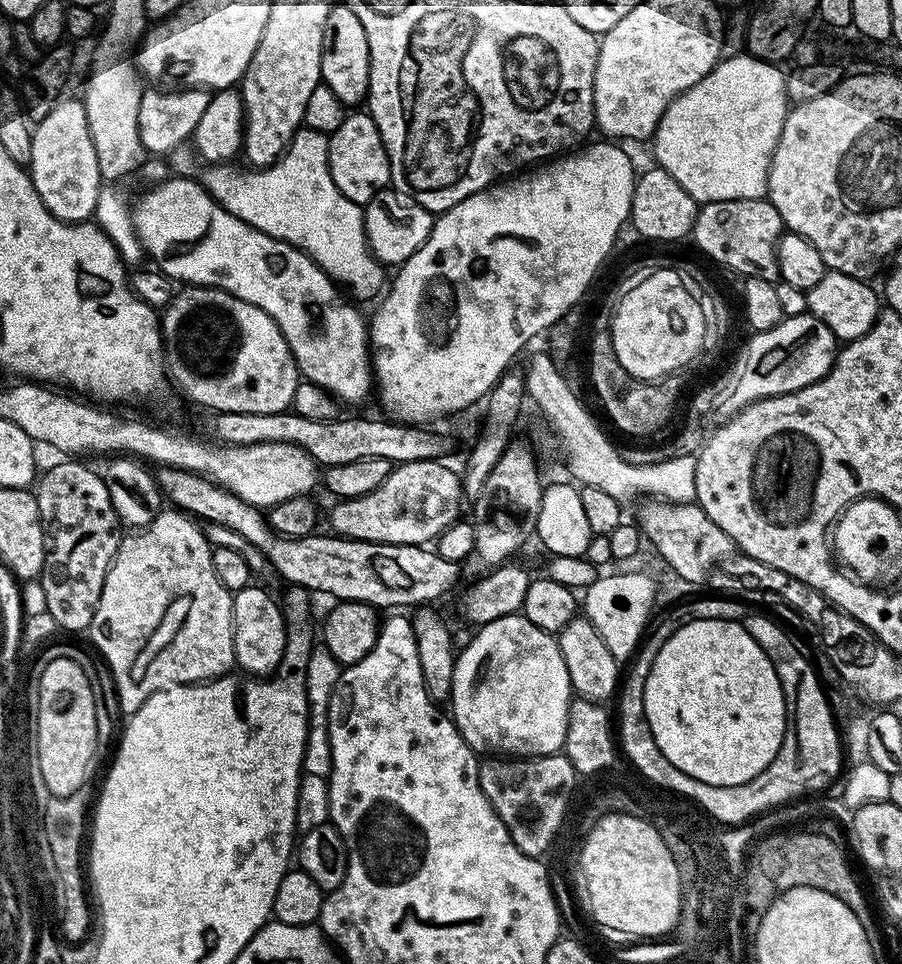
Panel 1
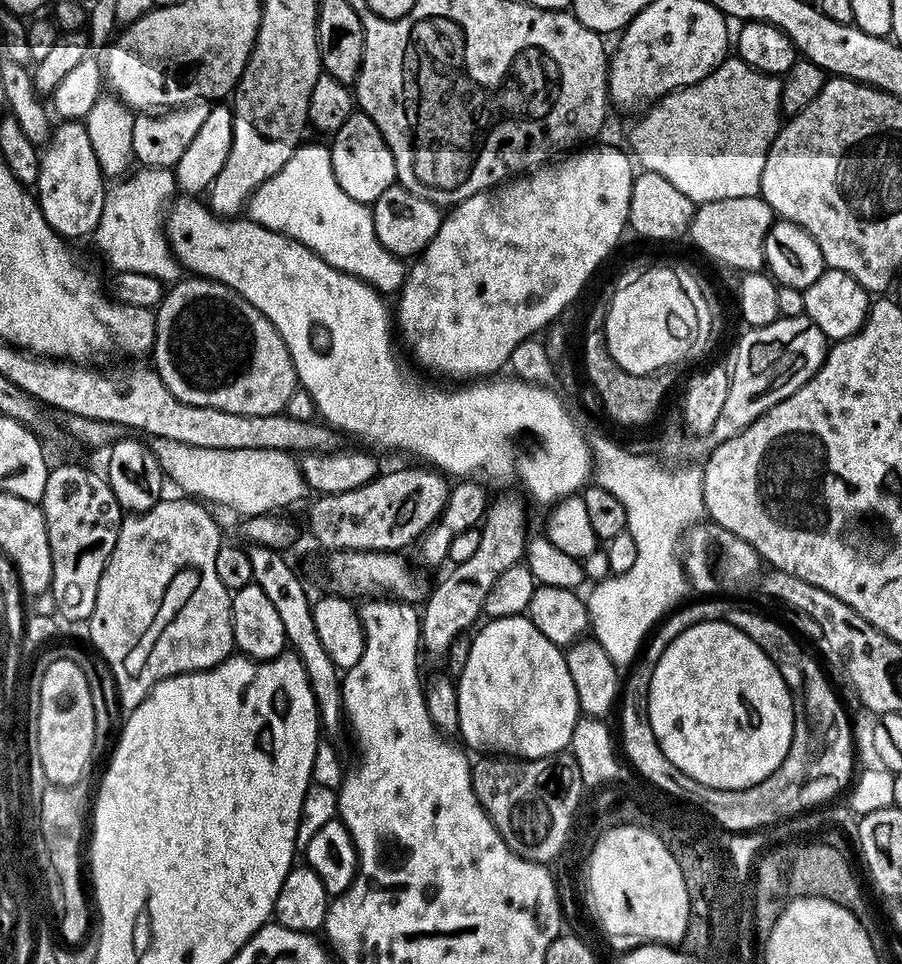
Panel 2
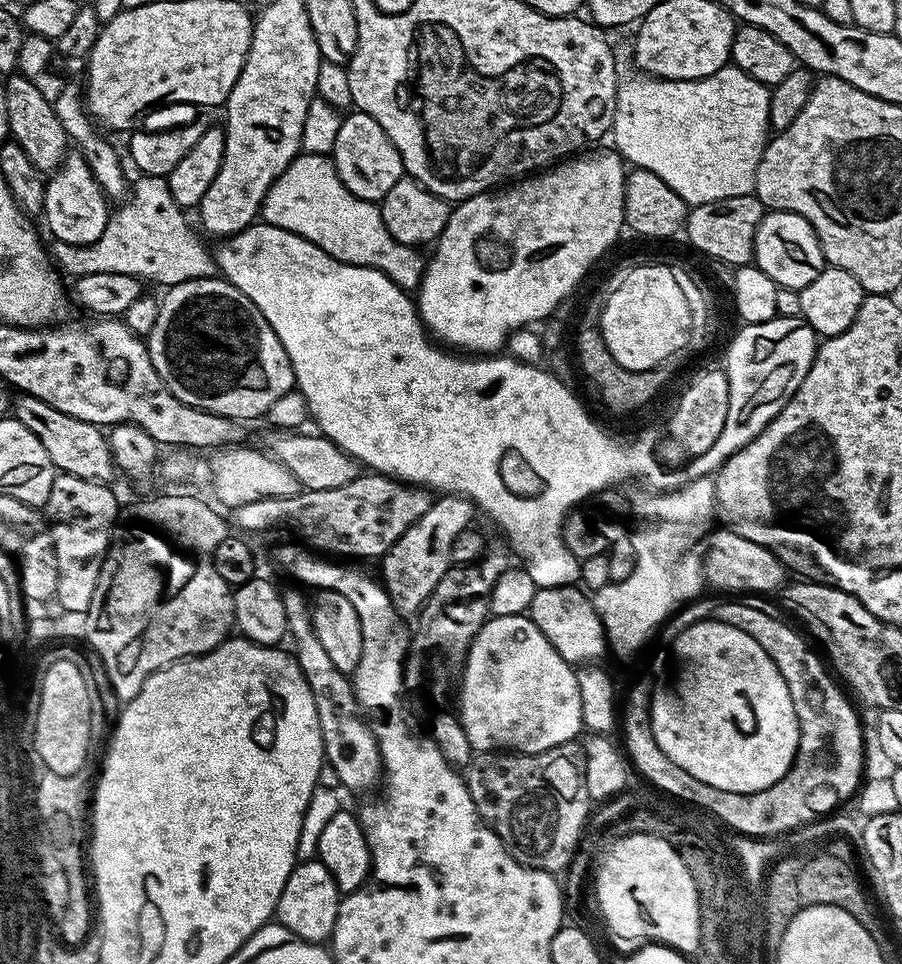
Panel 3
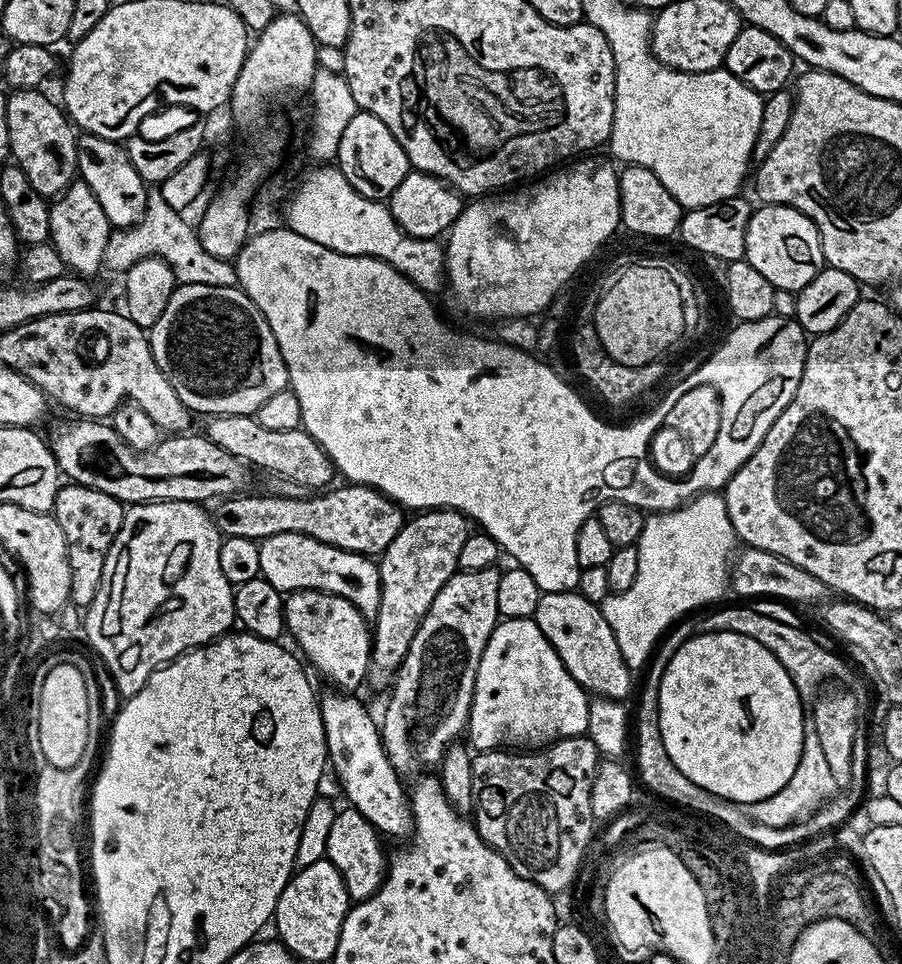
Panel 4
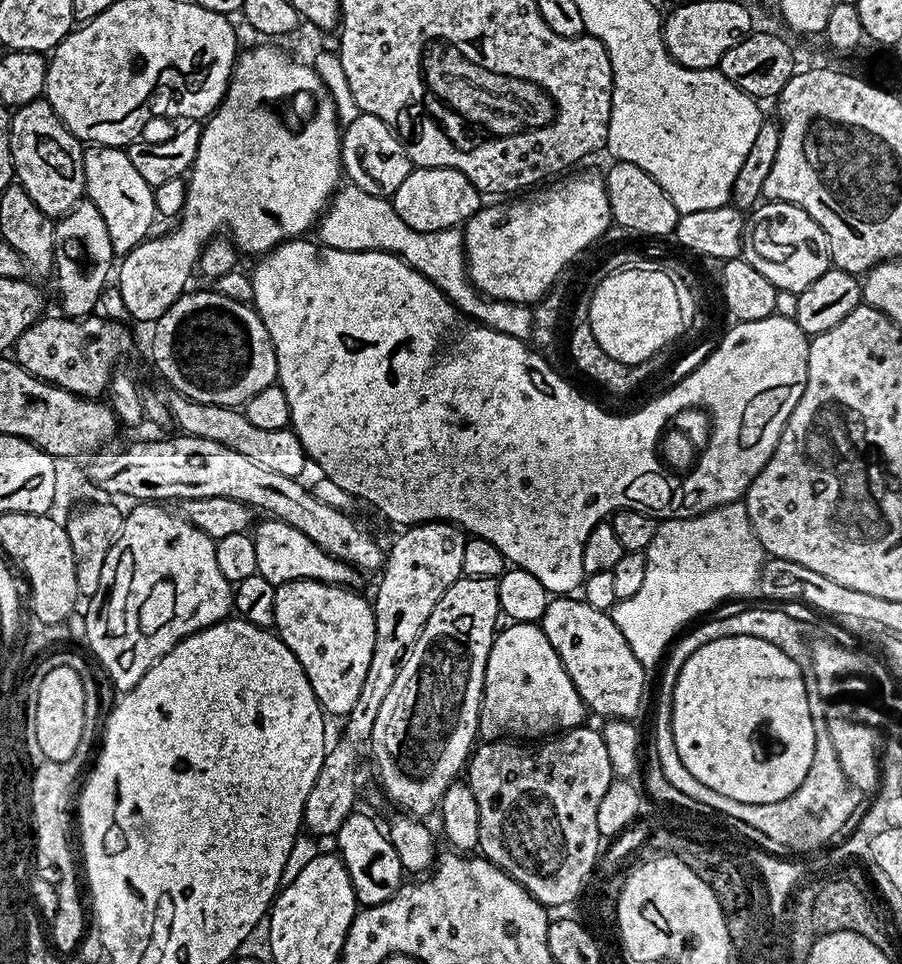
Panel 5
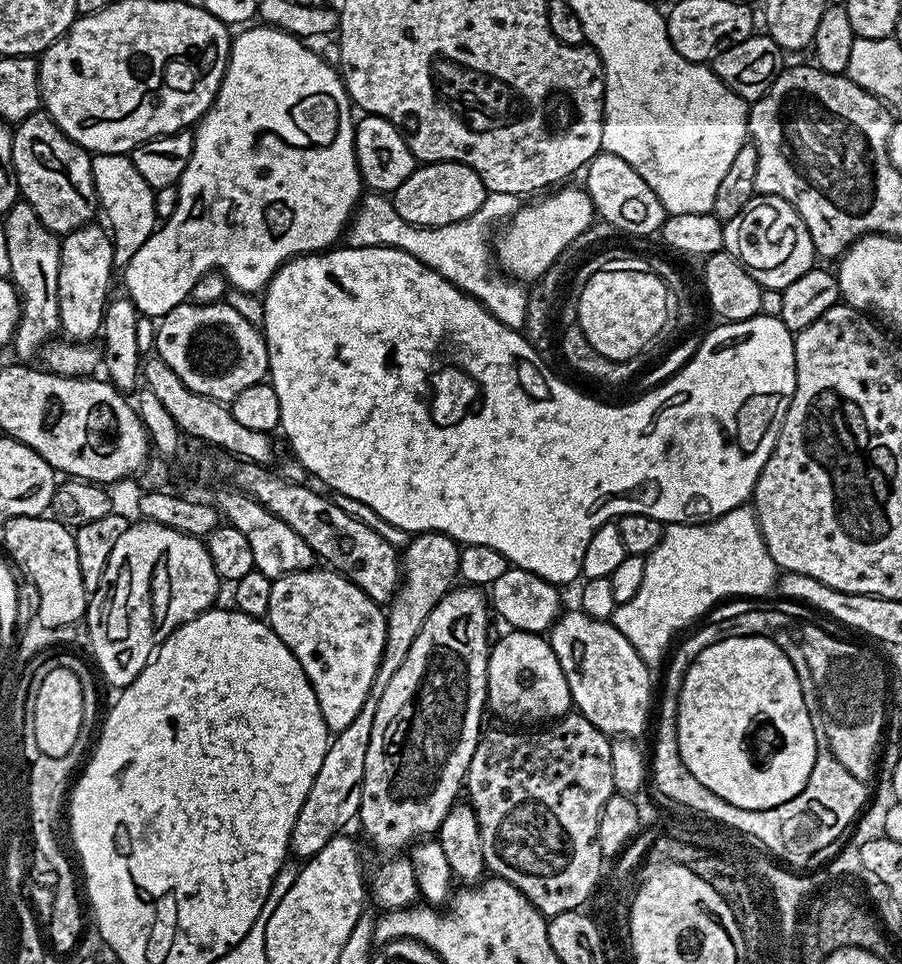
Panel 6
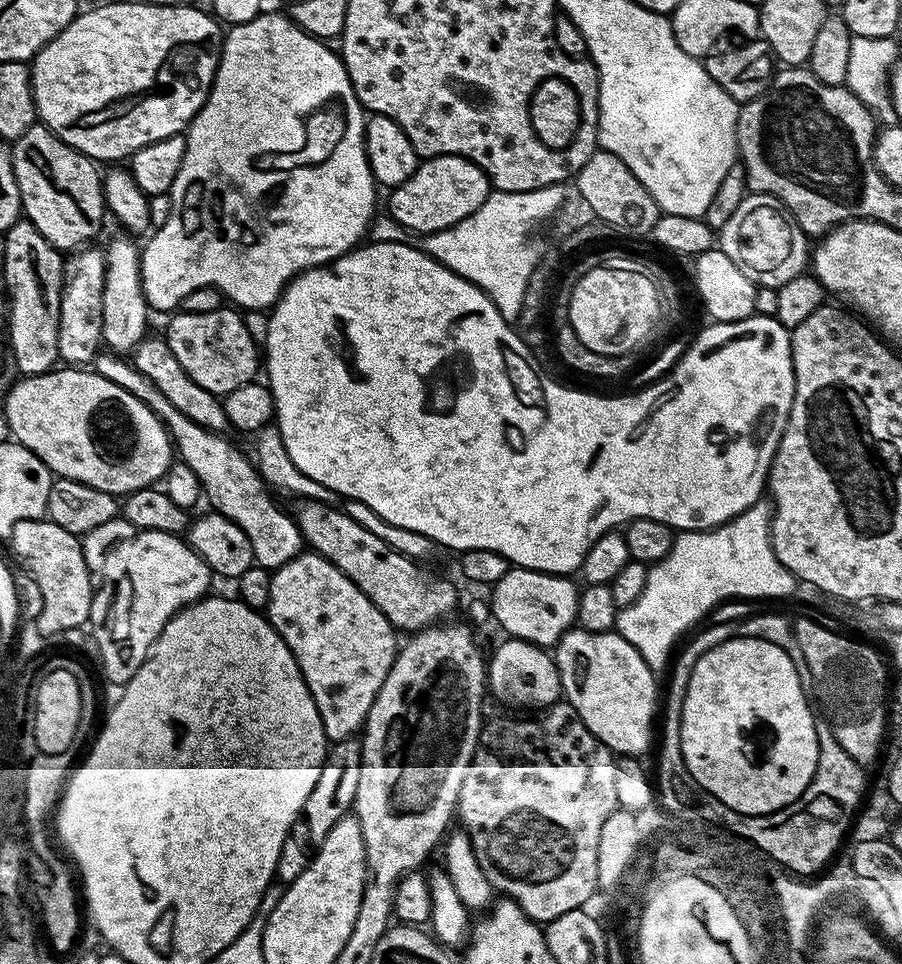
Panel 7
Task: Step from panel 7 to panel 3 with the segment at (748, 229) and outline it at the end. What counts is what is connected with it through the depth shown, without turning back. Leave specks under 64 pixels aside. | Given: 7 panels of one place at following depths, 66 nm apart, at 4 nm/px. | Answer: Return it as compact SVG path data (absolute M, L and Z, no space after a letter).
M765 211L754 234L752 254L755 267L761 268L781 288L799 290L810 286L810 282L814 282L814 278L818 278L818 274L826 267L822 246L810 222L793 212Z

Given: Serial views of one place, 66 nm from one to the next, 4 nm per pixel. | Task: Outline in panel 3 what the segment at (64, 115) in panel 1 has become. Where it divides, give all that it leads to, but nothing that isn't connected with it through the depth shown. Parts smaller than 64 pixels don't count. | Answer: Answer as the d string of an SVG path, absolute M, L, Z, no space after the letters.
M72 150L65 155L64 160L55 172L47 177L44 186L44 210L42 220L48 223L48 228L55 239L62 242L91 245L98 242L110 215L109 197L100 188L90 166L83 160L79 151Z

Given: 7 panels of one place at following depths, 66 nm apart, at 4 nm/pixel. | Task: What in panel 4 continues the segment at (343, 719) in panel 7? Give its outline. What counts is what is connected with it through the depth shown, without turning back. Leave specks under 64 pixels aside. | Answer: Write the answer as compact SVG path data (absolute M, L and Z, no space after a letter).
M289 592L284 596L284 623L287 635L296 639L295 647L306 660L308 655L307 663L312 663L332 683L329 685L356 690L367 681L372 633L369 623L349 600L325 592Z

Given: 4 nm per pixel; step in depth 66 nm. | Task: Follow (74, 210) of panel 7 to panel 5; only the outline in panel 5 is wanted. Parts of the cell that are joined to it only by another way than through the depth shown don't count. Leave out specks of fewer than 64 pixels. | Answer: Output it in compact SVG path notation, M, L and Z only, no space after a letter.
M41 98L34 102L26 102L21 108L12 112L10 122L10 146L14 154L14 166L16 167L16 180L34 198L34 206L42 210L42 214L53 218L65 216L75 204L85 199L83 154L85 145L71 132L54 114L54 106L50 106L47 98Z

